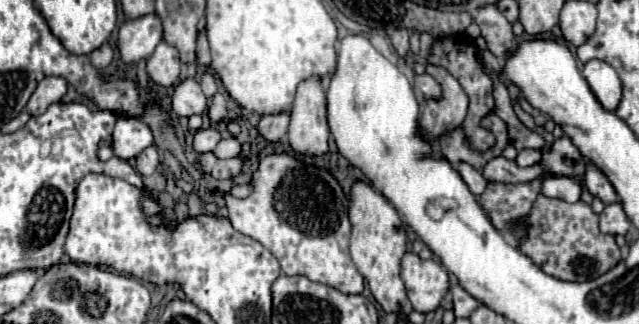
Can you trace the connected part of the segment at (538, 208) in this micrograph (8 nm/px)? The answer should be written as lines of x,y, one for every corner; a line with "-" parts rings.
540,194
532,206
532,226
520,250
530,256
532,262
538,264
546,274
570,282
598,278
620,262
620,248
614,242
614,236
600,232
598,214
590,204
582,200
568,204
560,198
548,198
544,194

